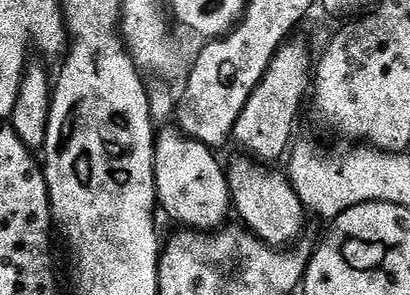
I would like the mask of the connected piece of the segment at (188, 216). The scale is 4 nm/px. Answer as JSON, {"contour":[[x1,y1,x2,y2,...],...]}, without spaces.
{"contour":[[170,127,156,134,153,143,153,174,157,188,157,204,160,212,166,213,173,221,178,221,178,226,189,231,216,231,226,224,231,217,231,198,229,196,229,179,226,166,217,162,217,157,212,148,193,141,186,137,180,129]]}

